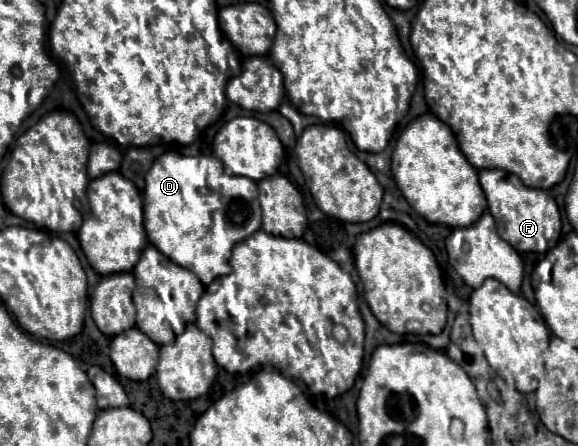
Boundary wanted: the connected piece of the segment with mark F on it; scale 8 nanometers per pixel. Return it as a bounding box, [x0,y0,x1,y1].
[479,169,561,253]

